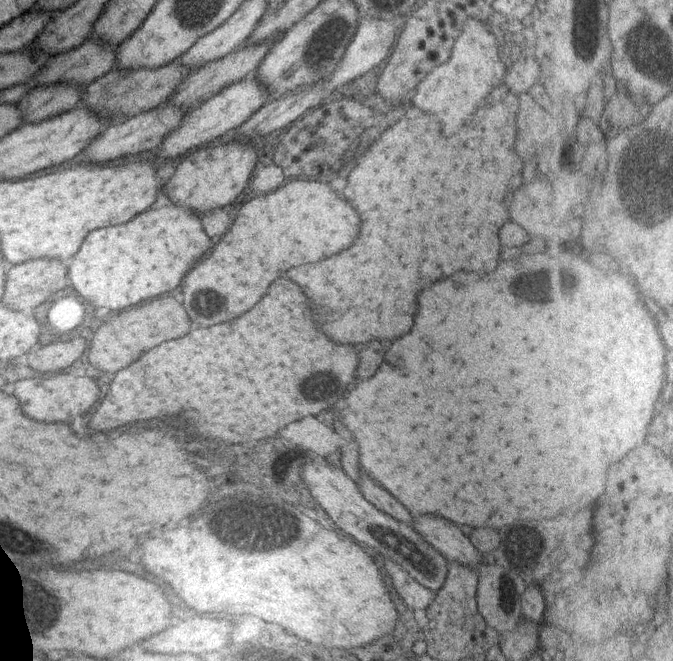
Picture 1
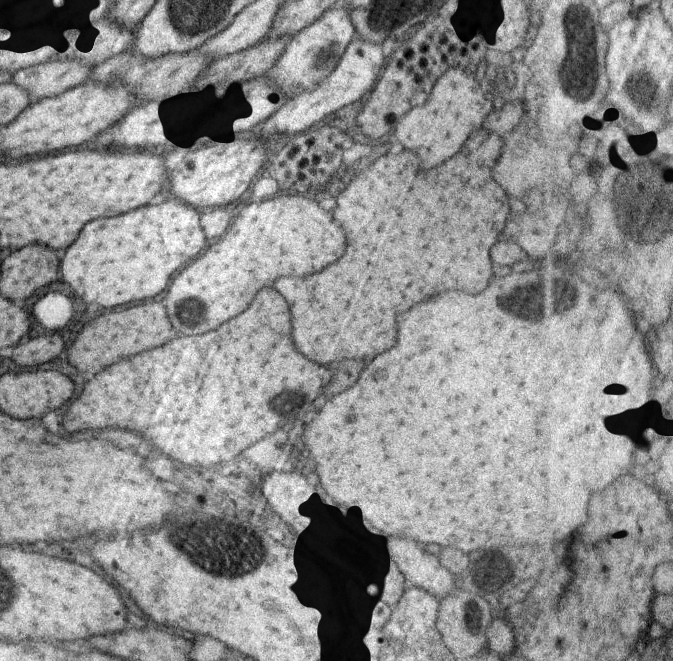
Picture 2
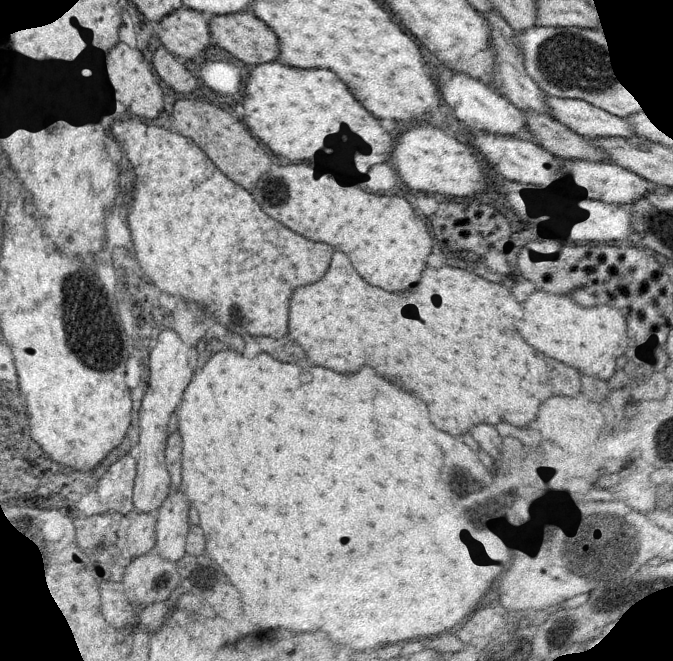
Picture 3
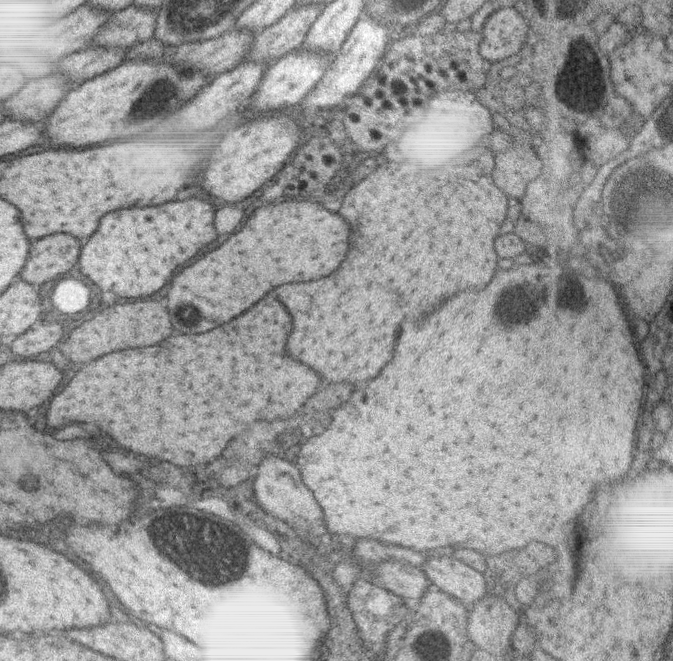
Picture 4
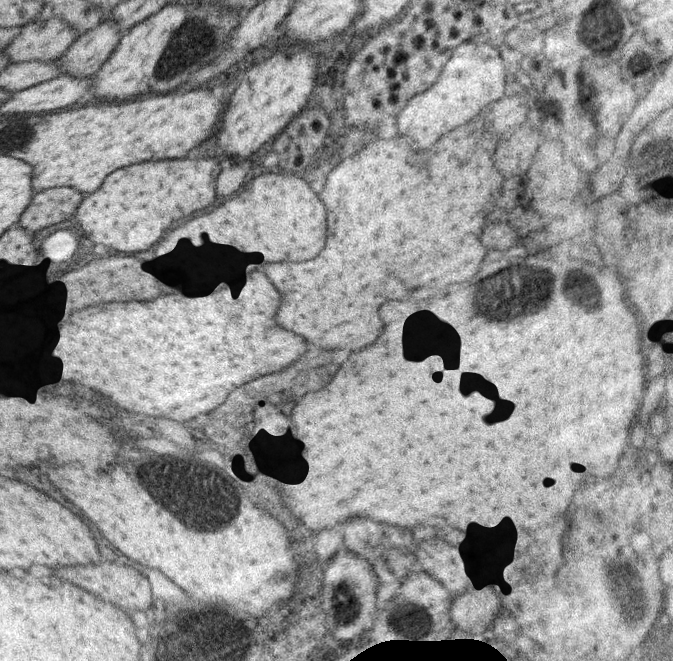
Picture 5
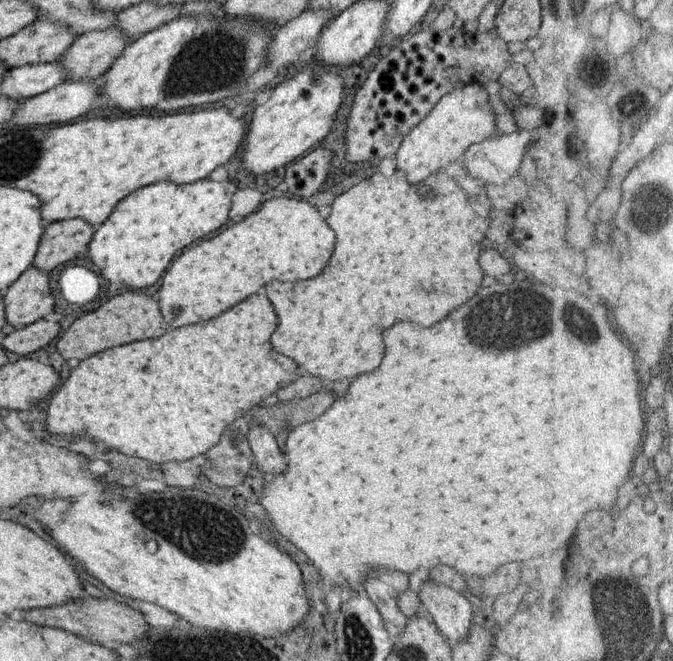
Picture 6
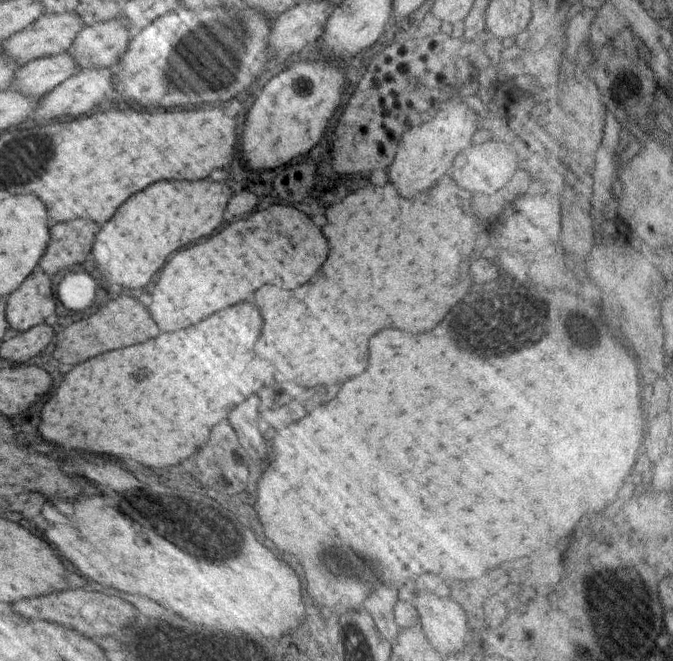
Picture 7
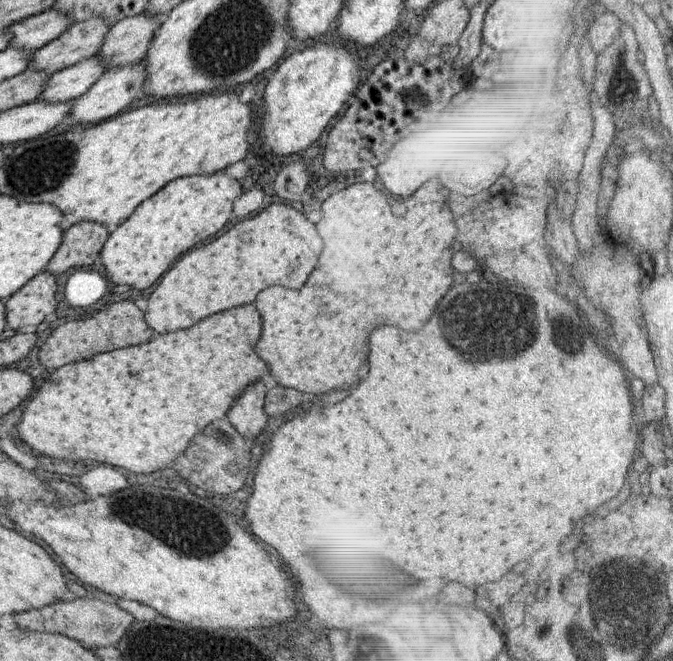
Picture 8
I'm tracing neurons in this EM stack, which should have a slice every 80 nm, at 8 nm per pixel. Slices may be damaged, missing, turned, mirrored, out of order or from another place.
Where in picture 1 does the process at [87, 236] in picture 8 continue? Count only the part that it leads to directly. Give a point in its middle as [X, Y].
[29, 284]

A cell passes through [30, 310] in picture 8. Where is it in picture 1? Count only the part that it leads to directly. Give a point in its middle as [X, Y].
[10, 333]

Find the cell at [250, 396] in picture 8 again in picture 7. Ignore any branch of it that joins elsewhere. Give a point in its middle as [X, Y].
[244, 419]

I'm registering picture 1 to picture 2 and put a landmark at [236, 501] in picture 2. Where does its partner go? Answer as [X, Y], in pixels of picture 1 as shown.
[262, 477]

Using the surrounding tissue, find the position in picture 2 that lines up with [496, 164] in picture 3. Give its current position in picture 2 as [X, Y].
[259, 114]

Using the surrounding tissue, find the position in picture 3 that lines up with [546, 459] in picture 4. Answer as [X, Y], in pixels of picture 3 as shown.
[324, 571]

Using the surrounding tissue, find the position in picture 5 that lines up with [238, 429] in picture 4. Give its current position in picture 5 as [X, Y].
[237, 388]

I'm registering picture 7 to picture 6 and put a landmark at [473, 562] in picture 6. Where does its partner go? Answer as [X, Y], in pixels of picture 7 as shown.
[461, 563]

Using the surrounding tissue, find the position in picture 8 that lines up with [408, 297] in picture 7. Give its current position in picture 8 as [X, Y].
[401, 287]

